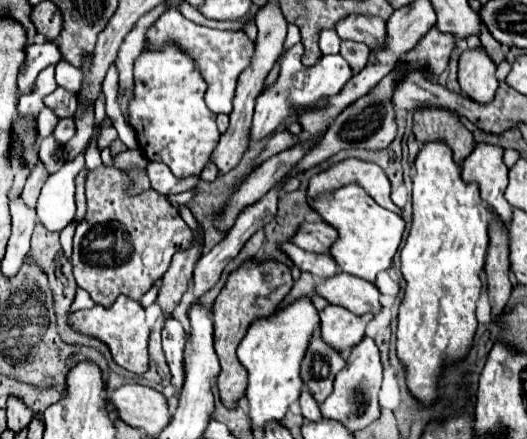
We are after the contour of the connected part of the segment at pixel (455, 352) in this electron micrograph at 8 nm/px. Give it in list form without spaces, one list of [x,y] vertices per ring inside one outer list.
[[[440,140],[422,144],[412,168],[414,168],[412,176],[414,220],[406,244],[400,252],[402,274],[406,278],[406,294],[398,314],[396,350],[398,358],[404,362],[408,370],[406,382],[410,392],[418,400],[428,404],[436,398],[436,380],[444,362],[454,362],[462,358],[472,346],[472,338],[478,326],[474,310],[482,288],[478,274],[484,266],[484,256],[488,248],[488,208],[486,204],[482,204],[482,198],[478,196],[478,184],[466,184],[466,180],[462,180],[460,164],[454,164],[450,148],[446,148],[446,144],[440,144]]]

